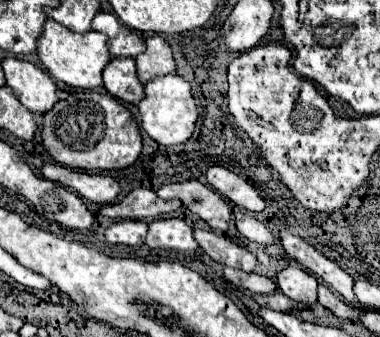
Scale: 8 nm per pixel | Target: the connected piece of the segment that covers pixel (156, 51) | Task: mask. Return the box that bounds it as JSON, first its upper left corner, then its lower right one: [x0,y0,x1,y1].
[135,36,175,84]

